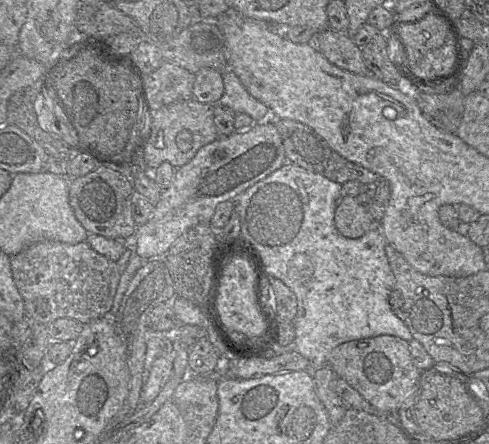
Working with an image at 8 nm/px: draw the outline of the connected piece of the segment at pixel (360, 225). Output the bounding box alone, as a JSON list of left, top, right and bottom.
[334,196,374,239]

